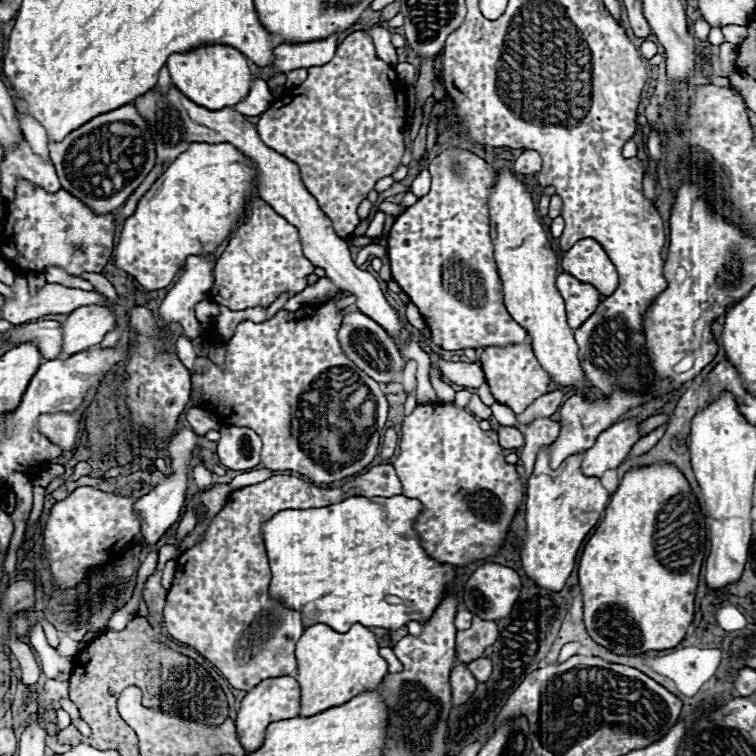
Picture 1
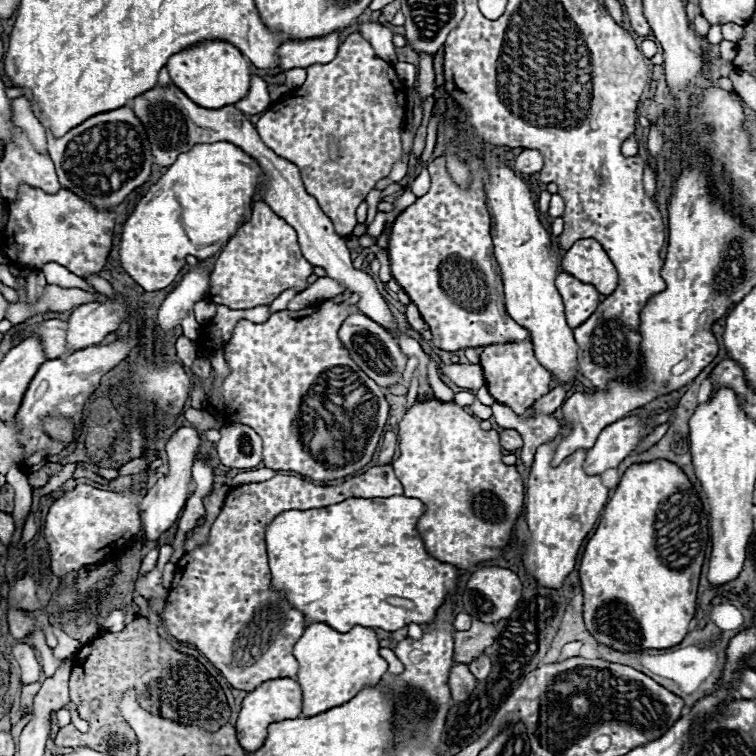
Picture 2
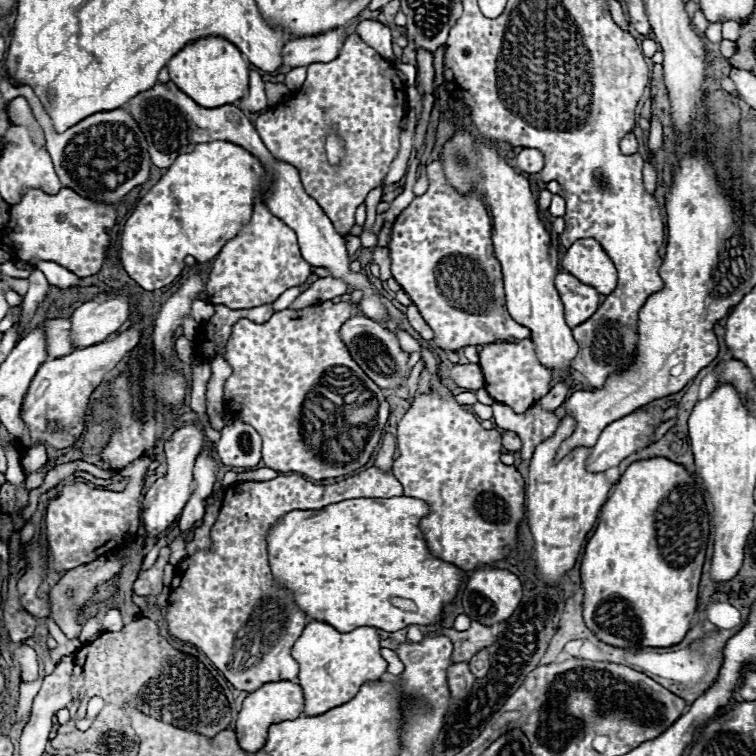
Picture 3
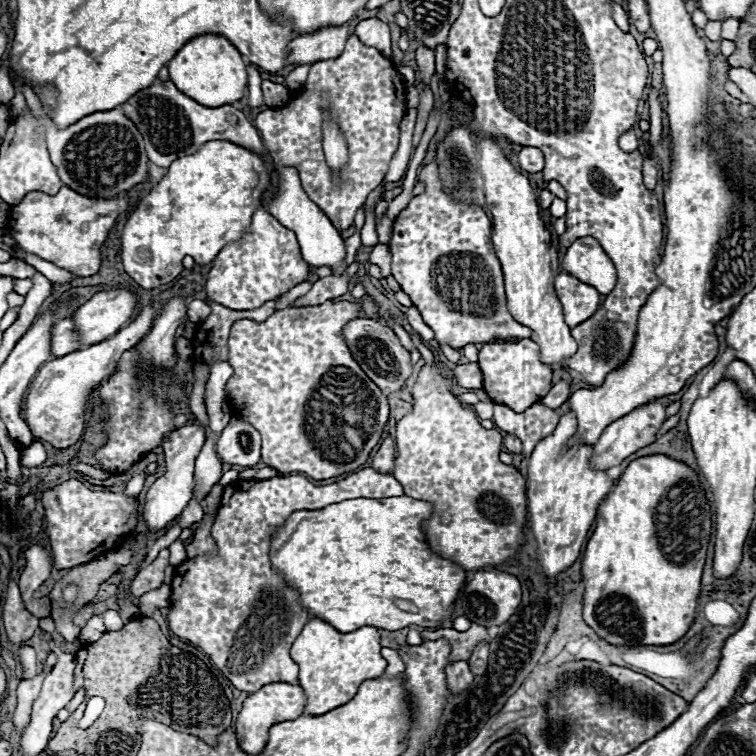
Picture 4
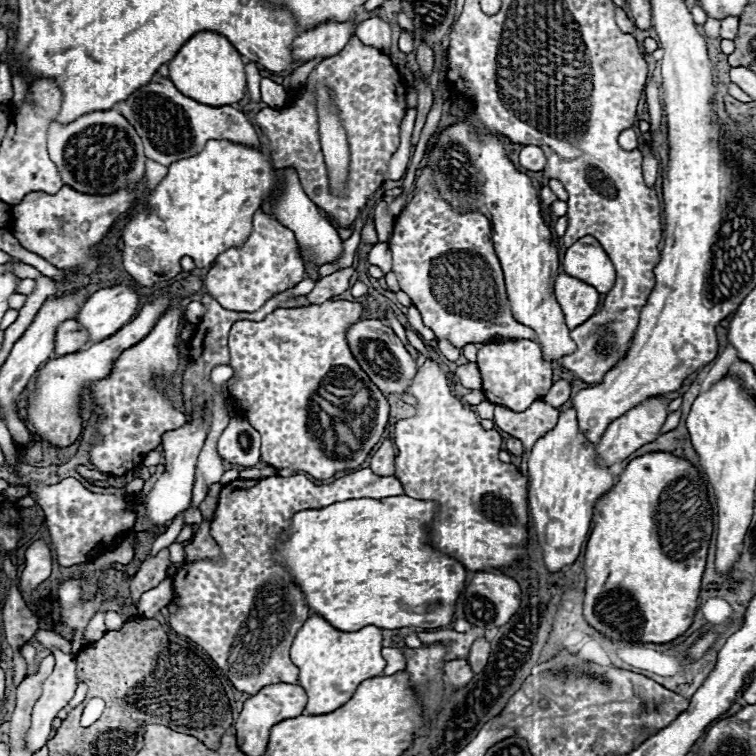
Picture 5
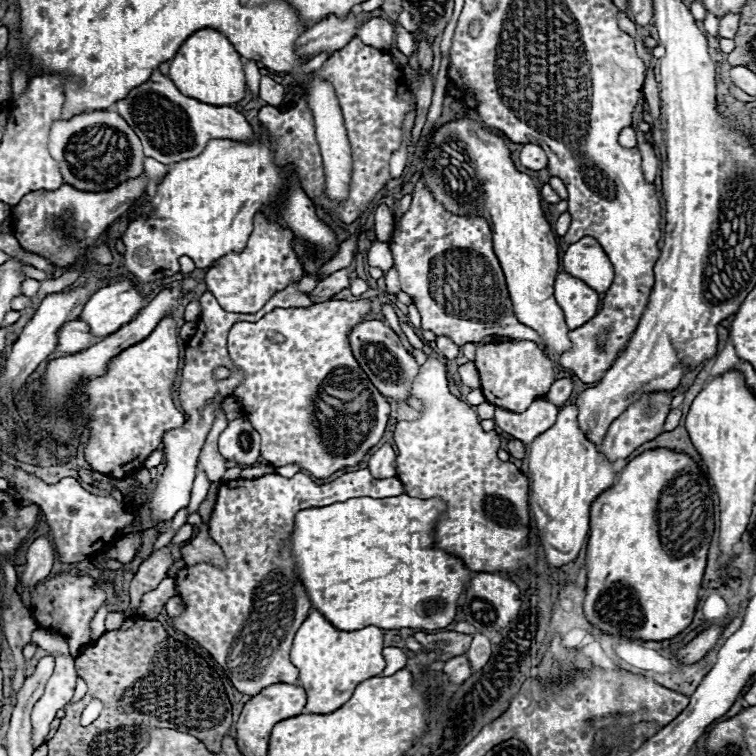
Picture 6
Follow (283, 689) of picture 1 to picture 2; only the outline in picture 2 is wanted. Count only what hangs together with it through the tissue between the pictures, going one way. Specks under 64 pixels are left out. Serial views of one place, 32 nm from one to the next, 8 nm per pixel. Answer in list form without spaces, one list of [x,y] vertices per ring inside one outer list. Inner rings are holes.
[[[276,678],[276,680],[266,680],[258,688],[246,694],[242,700],[242,710],[236,720],[236,732],[242,748],[246,752],[256,752],[264,740],[266,740],[266,728],[272,722],[278,720],[288,720],[288,718],[298,718],[302,712],[302,692],[296,680],[292,678]]]

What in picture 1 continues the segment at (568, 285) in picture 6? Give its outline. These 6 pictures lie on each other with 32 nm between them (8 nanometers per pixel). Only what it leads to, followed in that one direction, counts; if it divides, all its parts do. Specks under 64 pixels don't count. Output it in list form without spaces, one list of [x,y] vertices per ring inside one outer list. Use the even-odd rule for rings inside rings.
[[[562,272],[556,278],[556,286],[566,302],[566,314],[568,314],[570,328],[572,330],[580,328],[600,304],[600,292],[592,284],[580,282],[566,272]]]

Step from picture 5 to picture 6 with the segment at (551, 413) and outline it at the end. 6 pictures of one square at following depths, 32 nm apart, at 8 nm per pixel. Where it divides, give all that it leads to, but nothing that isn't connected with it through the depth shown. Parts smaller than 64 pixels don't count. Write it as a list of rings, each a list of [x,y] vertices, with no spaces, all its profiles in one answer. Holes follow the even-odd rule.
[[[544,398],[534,400],[526,412],[510,412],[506,408],[496,408],[494,422],[504,432],[522,440],[524,446],[530,446],[540,434],[554,426],[558,416],[558,406],[550,404]]]

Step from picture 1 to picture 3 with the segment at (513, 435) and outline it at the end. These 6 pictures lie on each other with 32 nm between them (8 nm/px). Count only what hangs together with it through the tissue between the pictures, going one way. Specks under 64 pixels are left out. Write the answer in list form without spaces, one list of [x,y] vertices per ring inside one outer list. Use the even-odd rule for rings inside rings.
[[[500,430],[502,432],[502,446],[510,452],[516,452],[522,448],[522,440],[518,438],[516,432],[510,432],[510,430]]]

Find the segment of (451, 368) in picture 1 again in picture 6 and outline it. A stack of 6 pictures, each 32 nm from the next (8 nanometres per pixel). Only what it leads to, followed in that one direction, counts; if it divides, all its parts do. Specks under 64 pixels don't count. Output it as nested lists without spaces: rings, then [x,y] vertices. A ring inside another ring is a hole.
[[[468,362],[468,364],[460,366],[458,368],[458,376],[460,376],[460,382],[464,386],[470,386],[470,388],[480,386],[480,376],[478,376],[478,370],[476,370],[476,364],[474,362]]]

